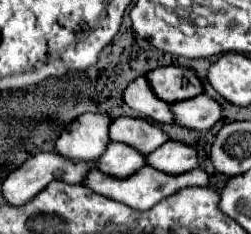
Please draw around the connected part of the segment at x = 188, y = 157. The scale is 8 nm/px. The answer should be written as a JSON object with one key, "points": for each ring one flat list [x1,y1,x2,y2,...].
{"points":[[167,141,153,153,145,155,145,165,169,175,181,175,197,167,197,153,185,143]]}

